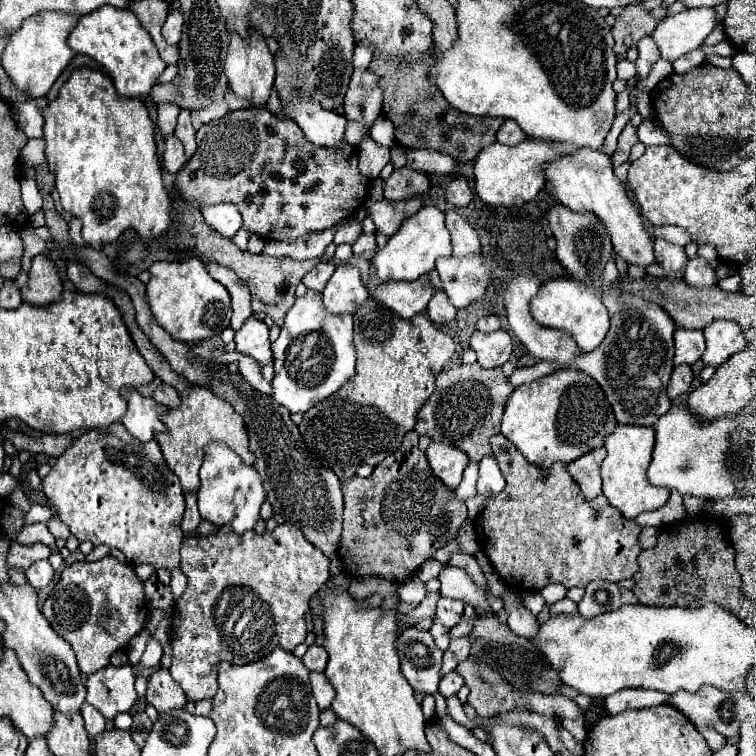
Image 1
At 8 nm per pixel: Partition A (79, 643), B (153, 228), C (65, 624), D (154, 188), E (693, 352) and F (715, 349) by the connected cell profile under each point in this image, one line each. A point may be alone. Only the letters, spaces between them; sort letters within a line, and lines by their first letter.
A C
B D
E
F

